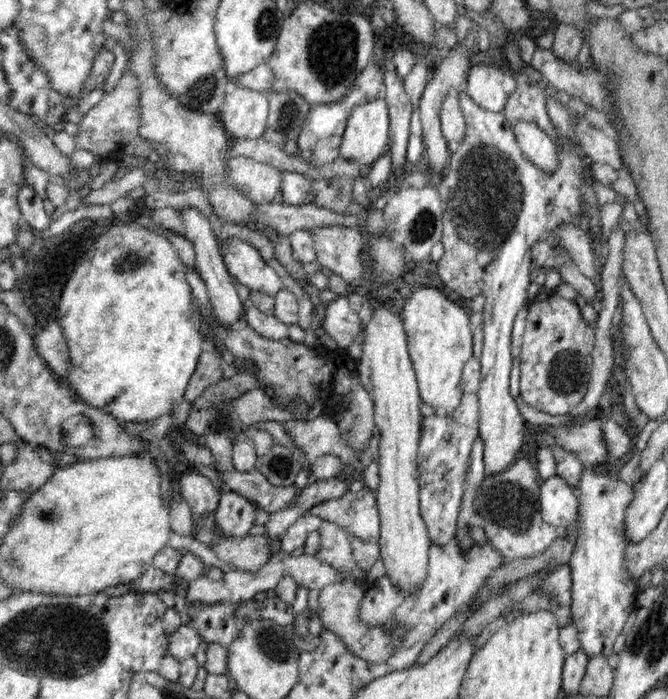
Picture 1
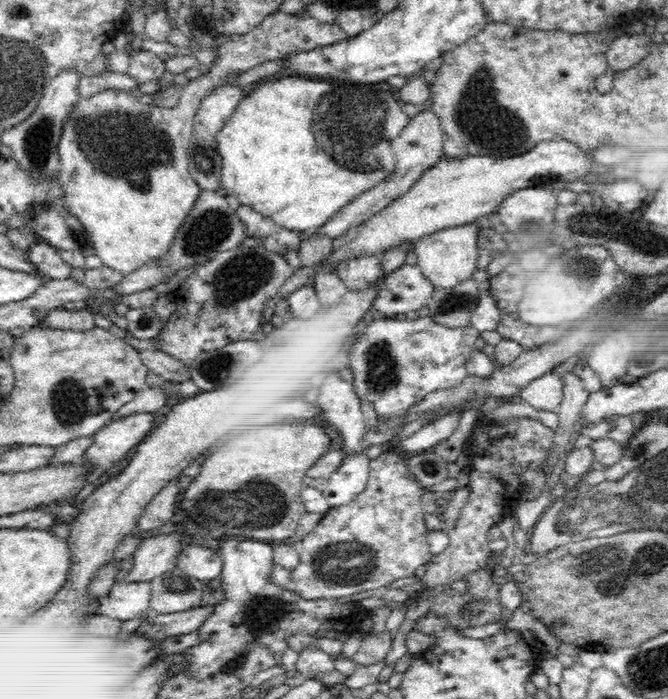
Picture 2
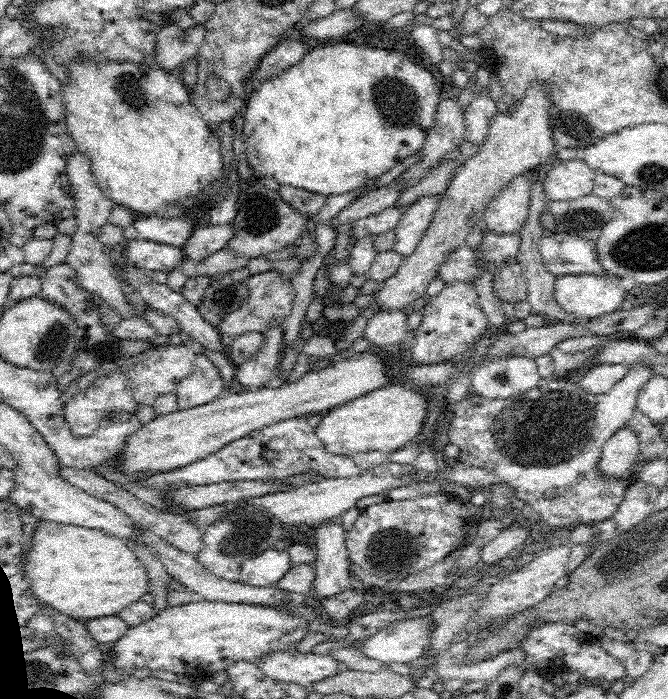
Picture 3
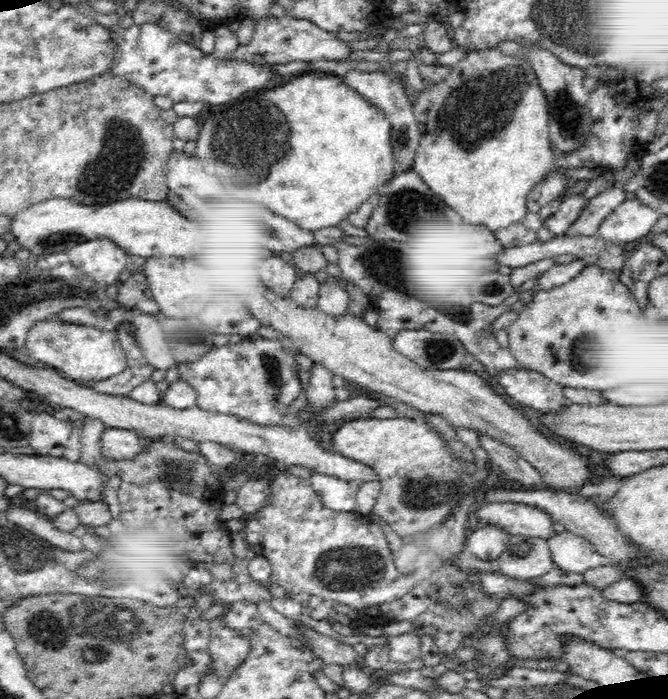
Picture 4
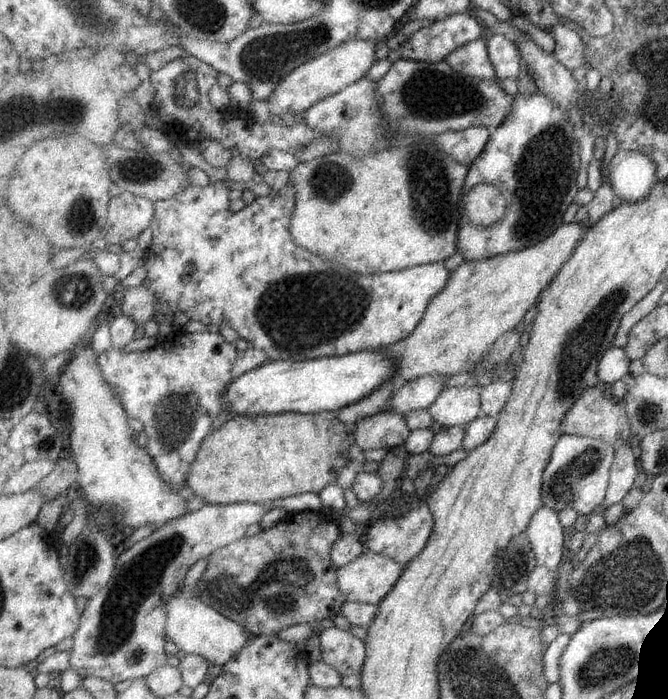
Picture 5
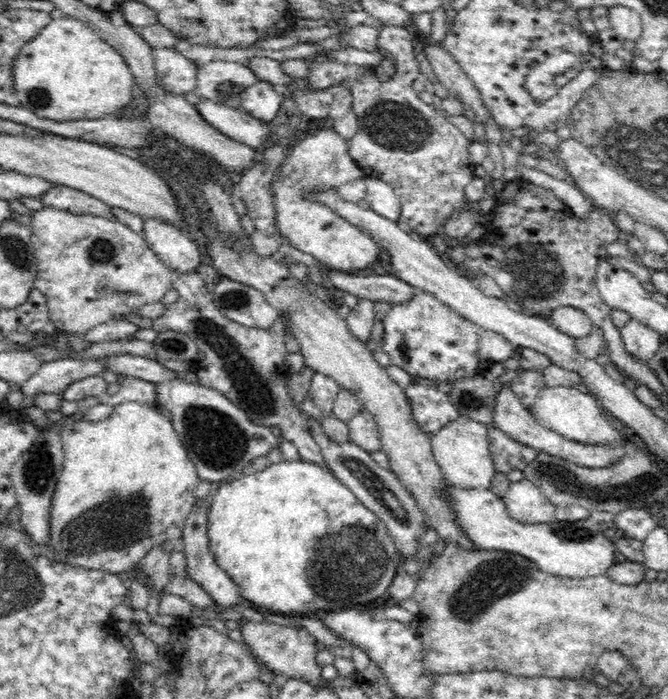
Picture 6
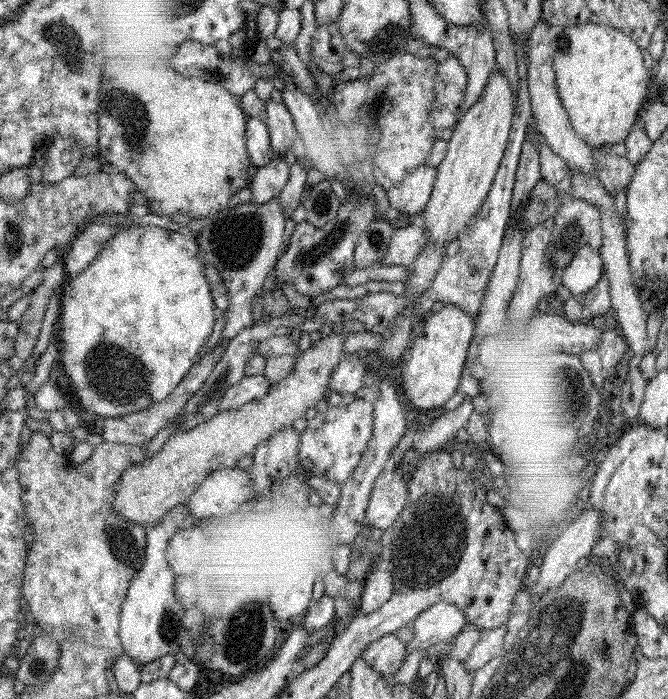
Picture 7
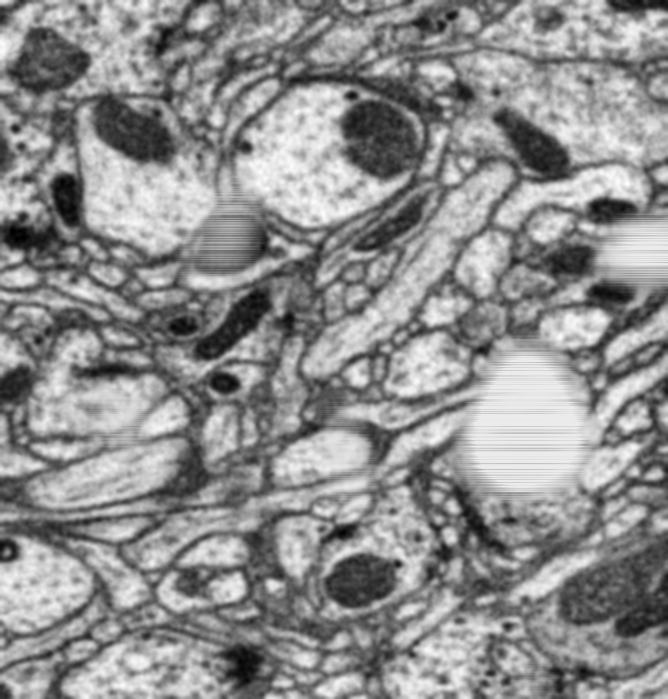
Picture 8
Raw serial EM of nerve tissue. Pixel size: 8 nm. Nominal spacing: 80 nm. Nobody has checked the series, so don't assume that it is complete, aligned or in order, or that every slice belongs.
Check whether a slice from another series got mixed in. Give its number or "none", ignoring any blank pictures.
5

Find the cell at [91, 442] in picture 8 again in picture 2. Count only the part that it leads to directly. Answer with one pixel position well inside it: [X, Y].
[24, 459]

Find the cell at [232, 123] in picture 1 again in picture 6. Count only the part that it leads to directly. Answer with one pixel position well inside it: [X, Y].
[523, 499]

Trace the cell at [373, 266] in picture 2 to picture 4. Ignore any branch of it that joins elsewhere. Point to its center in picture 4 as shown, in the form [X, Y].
[276, 275]

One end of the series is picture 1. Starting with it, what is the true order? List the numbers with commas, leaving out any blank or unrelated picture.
1, 3, 7, 8, 6, 4, 2

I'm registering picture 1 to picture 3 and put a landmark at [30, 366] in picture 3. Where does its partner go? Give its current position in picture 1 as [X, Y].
[299, 680]

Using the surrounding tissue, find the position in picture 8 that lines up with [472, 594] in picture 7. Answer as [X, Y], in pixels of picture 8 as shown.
[565, 510]

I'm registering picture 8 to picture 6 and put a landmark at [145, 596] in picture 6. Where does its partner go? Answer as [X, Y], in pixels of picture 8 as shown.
[189, 76]

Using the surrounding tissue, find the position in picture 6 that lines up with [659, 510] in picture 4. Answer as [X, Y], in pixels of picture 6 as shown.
[83, 79]

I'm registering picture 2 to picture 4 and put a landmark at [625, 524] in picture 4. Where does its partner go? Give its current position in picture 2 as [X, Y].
[68, 581]

